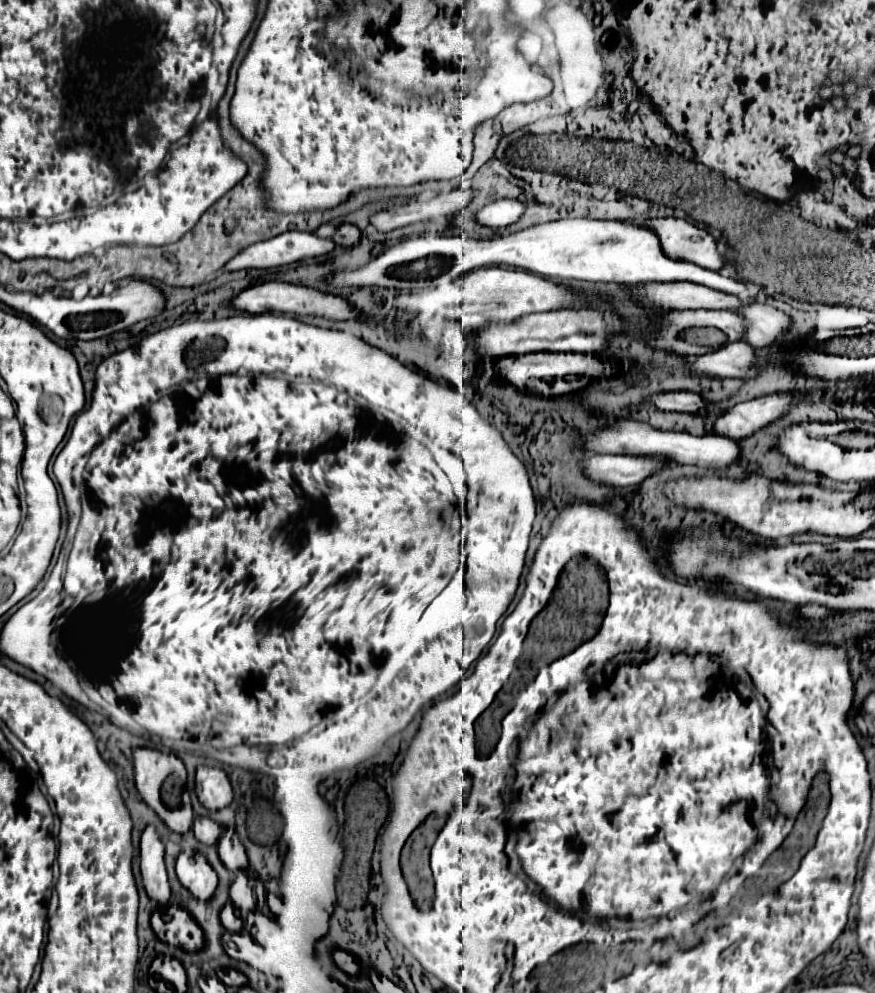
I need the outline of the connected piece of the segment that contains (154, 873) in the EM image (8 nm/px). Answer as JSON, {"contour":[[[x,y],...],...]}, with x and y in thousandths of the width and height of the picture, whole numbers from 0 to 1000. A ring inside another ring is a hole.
{"contour":[[[167,832],[160,850],[160,876],[169,902],[181,910],[192,910],[194,890],[187,872],[187,848],[176,832]]]}

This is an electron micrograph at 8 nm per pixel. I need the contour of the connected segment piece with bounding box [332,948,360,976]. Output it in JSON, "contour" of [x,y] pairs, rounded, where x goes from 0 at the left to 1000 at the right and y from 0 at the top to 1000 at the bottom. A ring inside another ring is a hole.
{"contour":[[[384,955],[384,957],[379,957],[379,965],[382,965],[382,969],[386,971],[389,977],[393,977],[393,979],[398,979],[398,981],[402,981],[402,983],[411,979],[411,971],[409,971],[409,967],[407,967],[405,963],[400,963],[398,959]]]}

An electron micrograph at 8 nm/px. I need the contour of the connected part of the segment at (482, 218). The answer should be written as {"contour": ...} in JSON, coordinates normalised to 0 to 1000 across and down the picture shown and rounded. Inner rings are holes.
{"contour":[[[571,199],[565,201],[555,207],[551,207],[542,222],[549,228],[558,228],[558,230],[578,230],[583,226],[590,226],[601,213],[601,205],[592,199]]]}

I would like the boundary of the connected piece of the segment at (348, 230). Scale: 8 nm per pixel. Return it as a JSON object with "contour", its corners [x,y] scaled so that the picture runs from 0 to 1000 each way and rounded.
{"contour":[[[402,226],[391,228],[391,242],[393,242],[393,248],[407,246],[409,240],[411,240],[411,232],[409,232],[407,228],[402,228]]]}

